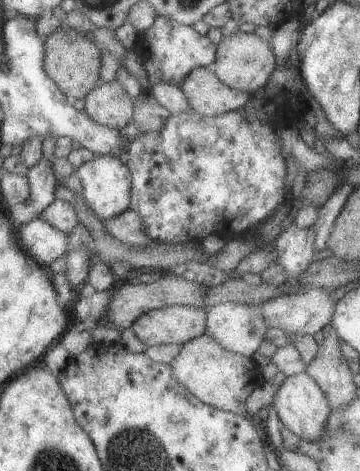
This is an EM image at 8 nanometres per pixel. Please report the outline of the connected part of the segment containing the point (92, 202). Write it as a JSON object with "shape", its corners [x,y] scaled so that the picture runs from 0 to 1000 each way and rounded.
{"shape":[[[275,329],[264,340],[242,342],[222,352],[211,369],[231,391],[231,416],[272,461],[289,467],[311,465],[364,446],[369,367],[336,335]]]}

